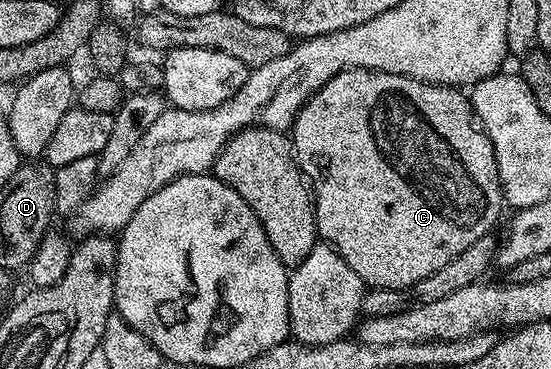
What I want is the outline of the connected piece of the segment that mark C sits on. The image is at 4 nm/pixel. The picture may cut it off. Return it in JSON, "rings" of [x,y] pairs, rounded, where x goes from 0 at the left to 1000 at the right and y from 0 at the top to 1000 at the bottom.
{"rings":[[[628,184],[608,201],[588,233],[563,260],[550,290],[539,301],[528,350],[528,388],[539,453],[548,477],[564,501],[568,537],[568,588],[575,593],[575,637],[588,659],[599,661],[652,743],[652,753],[670,780],[731,780],[740,786],[753,764],[775,753],[775,743],[789,743],[789,732],[811,721],[819,699],[840,688],[855,656],[869,656],[869,645],[889,637],[897,623],[895,604],[909,585],[913,534],[909,485],[902,469],[898,407],[884,374],[884,363],[862,322],[853,263],[842,247],[811,228],[771,228],[764,217],[750,217],[742,206],[675,195],[664,184]]]}

